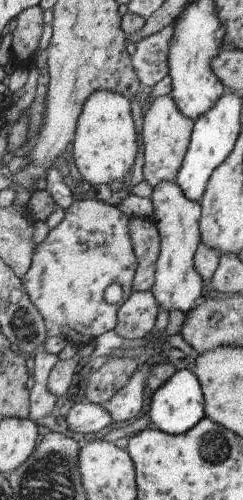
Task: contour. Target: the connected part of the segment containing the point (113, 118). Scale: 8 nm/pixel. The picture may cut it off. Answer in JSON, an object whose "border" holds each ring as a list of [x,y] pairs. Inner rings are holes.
{"border":[[[92,92],[80,110],[72,138],[72,157],[78,173],[87,185],[124,186],[132,171],[137,152],[136,135],[129,100],[116,92]]]}

